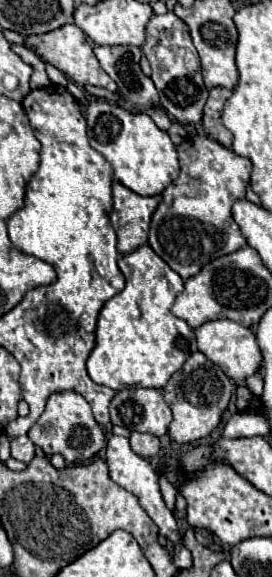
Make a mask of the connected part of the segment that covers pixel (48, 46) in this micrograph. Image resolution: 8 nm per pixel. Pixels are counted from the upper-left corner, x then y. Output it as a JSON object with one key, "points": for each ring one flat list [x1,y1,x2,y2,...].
{"points":[[67,23,67,25,59,27,59,29,43,33,43,35,27,37,27,47,35,49,39,55,43,55,49,63,53,63,59,71,63,71,71,81,75,81,81,87,95,85,95,87,105,87,109,91,119,91,117,83,99,65,99,61,97,61,97,57,93,53,91,39,87,39,87,35,83,35,83,31,75,23]]}

